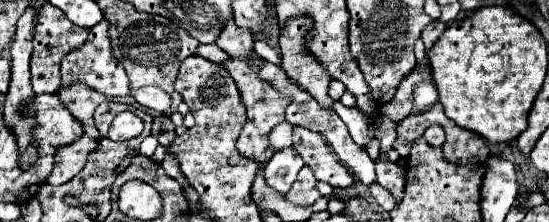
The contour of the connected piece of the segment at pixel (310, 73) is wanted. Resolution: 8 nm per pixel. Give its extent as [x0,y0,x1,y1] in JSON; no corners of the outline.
[280,16,332,108]

